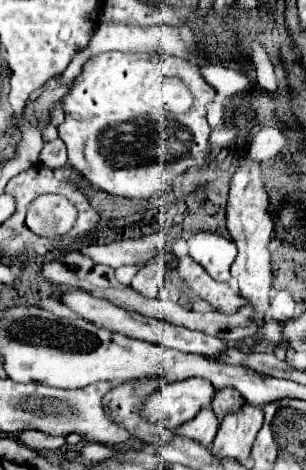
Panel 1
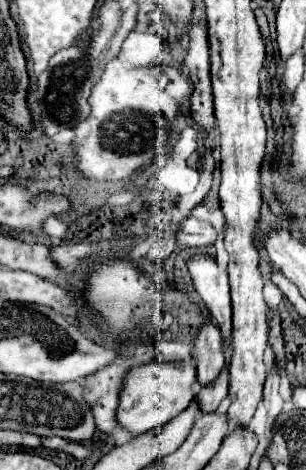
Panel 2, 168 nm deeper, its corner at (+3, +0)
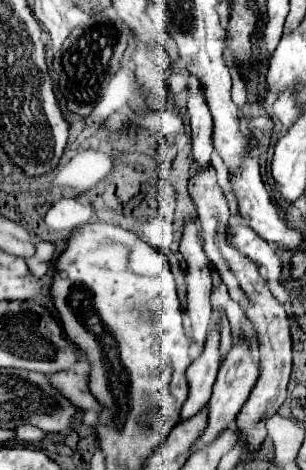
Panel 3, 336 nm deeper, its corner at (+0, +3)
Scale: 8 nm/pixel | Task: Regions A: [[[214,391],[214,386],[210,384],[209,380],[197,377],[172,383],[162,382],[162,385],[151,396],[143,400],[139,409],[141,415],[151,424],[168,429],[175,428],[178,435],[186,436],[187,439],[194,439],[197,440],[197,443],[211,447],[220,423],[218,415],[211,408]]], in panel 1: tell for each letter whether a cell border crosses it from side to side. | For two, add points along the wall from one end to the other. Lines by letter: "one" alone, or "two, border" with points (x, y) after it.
A: two, border (210, 407), (203, 406), (190, 419), (175, 428)

